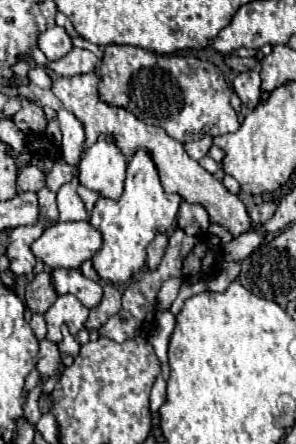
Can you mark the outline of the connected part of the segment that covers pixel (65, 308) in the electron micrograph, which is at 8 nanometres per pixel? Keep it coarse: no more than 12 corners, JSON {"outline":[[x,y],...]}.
{"outline":[[60,295],[44,313],[48,335],[58,343],[62,325],[72,335],[86,327],[88,307]]}

